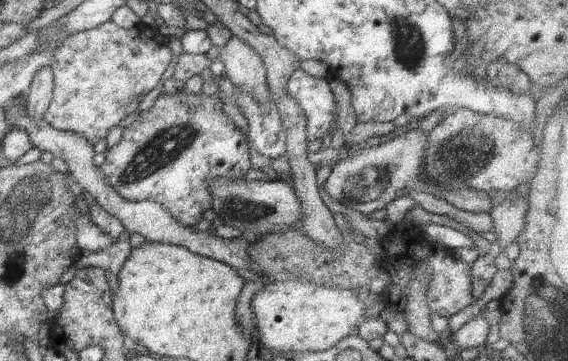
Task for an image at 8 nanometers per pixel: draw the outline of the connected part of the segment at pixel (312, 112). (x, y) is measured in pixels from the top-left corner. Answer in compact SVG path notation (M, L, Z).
M299 68L287 82L287 94L299 104L307 116L307 141L322 138L331 127L337 103L329 87L330 77L318 77L307 74Z

